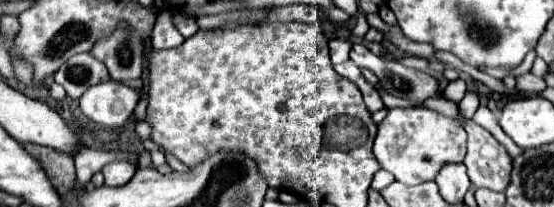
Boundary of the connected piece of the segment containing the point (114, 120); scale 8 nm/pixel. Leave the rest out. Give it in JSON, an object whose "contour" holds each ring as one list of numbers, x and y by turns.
{"contour":[[108,80,90,86,80,98,80,108,88,120,102,128,122,126,130,116,140,98,140,90,120,86,120,82]]}

